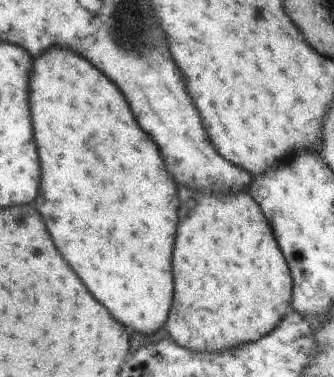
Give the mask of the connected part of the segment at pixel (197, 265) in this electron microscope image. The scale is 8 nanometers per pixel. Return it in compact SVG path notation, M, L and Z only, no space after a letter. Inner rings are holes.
M180 187L180 209L178 209L178 233L176 233L176 245L174 245L174 259L172 259L172 269L174 269L174 295L172 309L168 323L164 325L172 338L182 348L196 351L224 351L230 348L237 348L244 344L254 343L261 337L267 336L283 319L291 312L291 299L293 290L293 279L290 268L276 243L272 228L267 222L266 216L262 213L260 206L252 199L252 196L243 190L237 194L225 196L208 195Z

